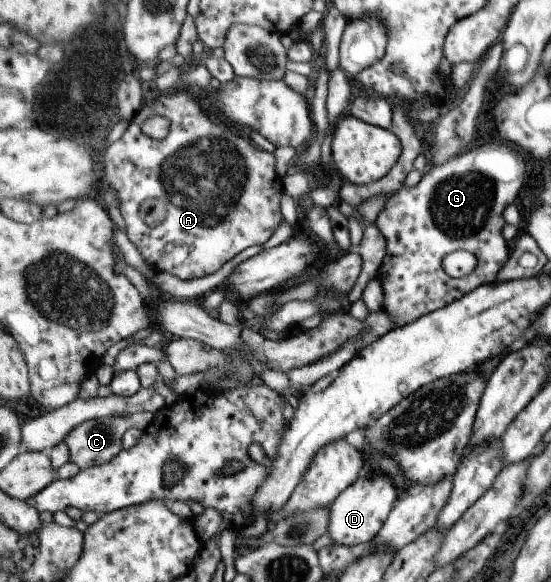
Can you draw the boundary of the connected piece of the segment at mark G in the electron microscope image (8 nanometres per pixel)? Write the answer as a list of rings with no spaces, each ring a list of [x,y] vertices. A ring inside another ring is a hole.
[[[504,142],[487,143],[478,146],[475,149],[469,149],[467,152],[461,153],[461,155],[457,155],[457,157],[453,157],[453,159],[449,159],[445,165],[431,168],[427,174],[422,176],[422,180],[416,186],[402,187],[397,195],[393,195],[393,197],[390,197],[387,200],[375,222],[381,233],[385,235],[388,245],[387,255],[385,256],[381,269],[379,269],[377,275],[381,280],[386,295],[384,299],[384,310],[389,312],[389,315],[393,318],[396,325],[395,328],[404,328],[406,325],[419,320],[420,317],[427,316],[431,312],[436,312],[438,309],[444,308],[454,301],[460,300],[464,295],[471,293],[474,289],[479,288],[483,284],[492,284],[493,282],[498,281],[501,267],[509,261],[509,257],[511,256],[511,253],[509,252],[509,243],[507,243],[507,239],[503,237],[503,227],[505,227],[503,211],[505,211],[505,208],[509,207],[511,203],[517,201],[517,197],[519,197],[519,193],[521,193],[521,189],[523,189],[523,185],[525,185],[525,177],[523,177],[525,171],[527,171],[527,169],[525,169],[525,161],[523,161],[523,157],[521,157],[519,151],[515,151],[513,147],[505,145]],[[461,250],[470,251],[477,257],[477,269],[475,269],[469,277],[452,278],[447,271],[445,271],[444,259],[454,251]]]

